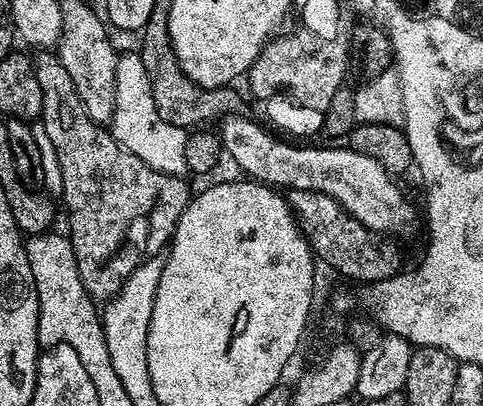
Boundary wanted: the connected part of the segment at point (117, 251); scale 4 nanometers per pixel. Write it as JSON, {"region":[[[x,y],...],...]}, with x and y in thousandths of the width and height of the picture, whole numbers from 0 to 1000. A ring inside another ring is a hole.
{"region":[[[93,121],[79,135],[85,138],[75,138],[68,145],[68,167],[72,185],[81,190],[81,219],[89,227],[89,268],[81,303],[83,310],[93,310],[93,333],[101,340],[104,357],[110,360],[110,382],[118,389],[118,421],[126,429],[126,470],[135,478],[135,510],[143,517],[139,581],[153,608],[155,643],[161,648],[164,682],[170,685],[174,712],[195,741],[224,741],[246,722],[246,712],[259,700],[263,682],[271,682],[271,672],[286,653],[298,648],[302,638],[331,631],[344,616],[346,601],[356,591],[358,567],[366,562],[371,534],[387,515],[395,468],[391,470],[389,456],[381,451],[385,443],[377,433],[317,421],[302,401],[288,397],[288,387],[280,387],[280,377],[255,367],[255,357],[246,357],[242,335],[234,330],[232,320],[219,318],[207,303],[188,298],[180,268],[172,268],[172,249],[164,249],[164,229],[155,229],[155,207],[147,202],[147,187],[139,182],[139,170],[130,170],[130,160],[120,150],[116,133],[108,123]]]}

